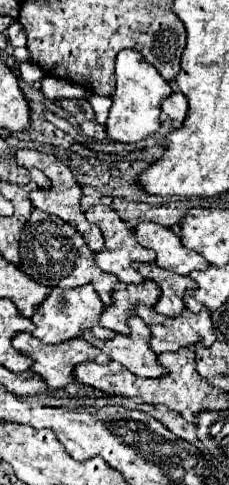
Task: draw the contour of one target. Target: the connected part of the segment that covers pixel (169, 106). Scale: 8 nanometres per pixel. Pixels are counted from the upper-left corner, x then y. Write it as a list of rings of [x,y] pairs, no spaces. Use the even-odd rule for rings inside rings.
[[[176,91],[162,103],[162,111],[166,113],[166,117],[172,119],[172,123],[178,127],[184,123],[186,115],[188,115],[188,103],[186,103],[186,97],[182,91]]]

